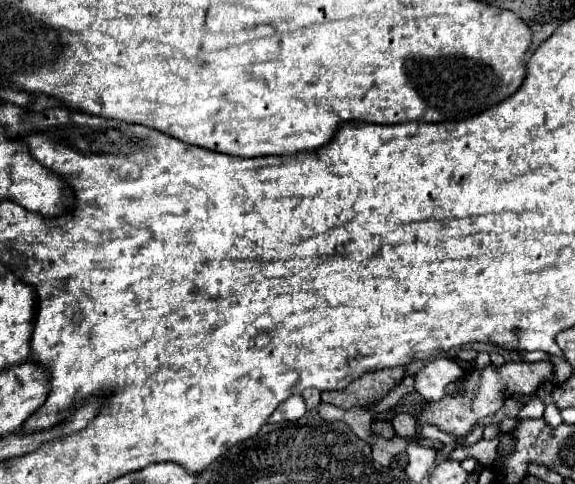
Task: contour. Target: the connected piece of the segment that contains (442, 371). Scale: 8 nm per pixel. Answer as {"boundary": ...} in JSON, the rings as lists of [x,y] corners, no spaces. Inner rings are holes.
{"boundary":[[[437,358],[423,366],[415,376],[415,388],[427,402],[439,402],[449,384],[461,384],[467,372],[449,358]]]}

